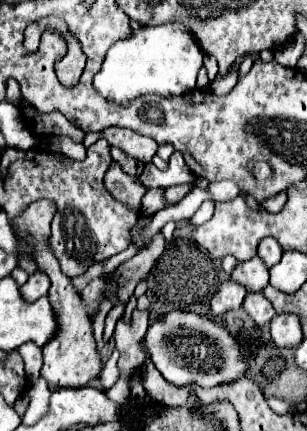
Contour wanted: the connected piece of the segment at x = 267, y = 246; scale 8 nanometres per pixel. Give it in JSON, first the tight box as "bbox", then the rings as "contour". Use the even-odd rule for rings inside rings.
{"bbox":[258,236,282,268],"contour":[[[268,236],[268,238],[264,238],[262,242],[260,242],[260,246],[258,246],[258,256],[266,262],[266,266],[268,268],[272,268],[274,264],[278,264],[280,262],[280,258],[282,258],[282,248],[280,248],[280,244],[276,242],[276,238],[272,238],[272,236]]]}

